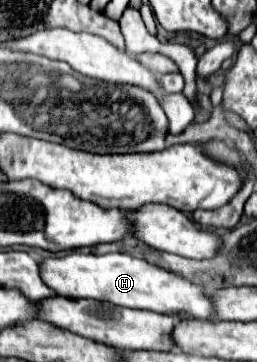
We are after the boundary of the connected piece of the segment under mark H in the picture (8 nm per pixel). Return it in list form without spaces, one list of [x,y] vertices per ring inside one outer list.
[[[69,253],[65,257],[49,257],[39,263],[39,271],[45,285],[61,297],[107,301],[119,307],[149,309],[155,313],[181,311],[197,319],[207,319],[211,315],[209,293],[201,285],[193,285],[181,275],[175,275],[171,271],[165,271],[157,265],[151,265],[143,259],[125,253],[107,253],[107,255]]]

